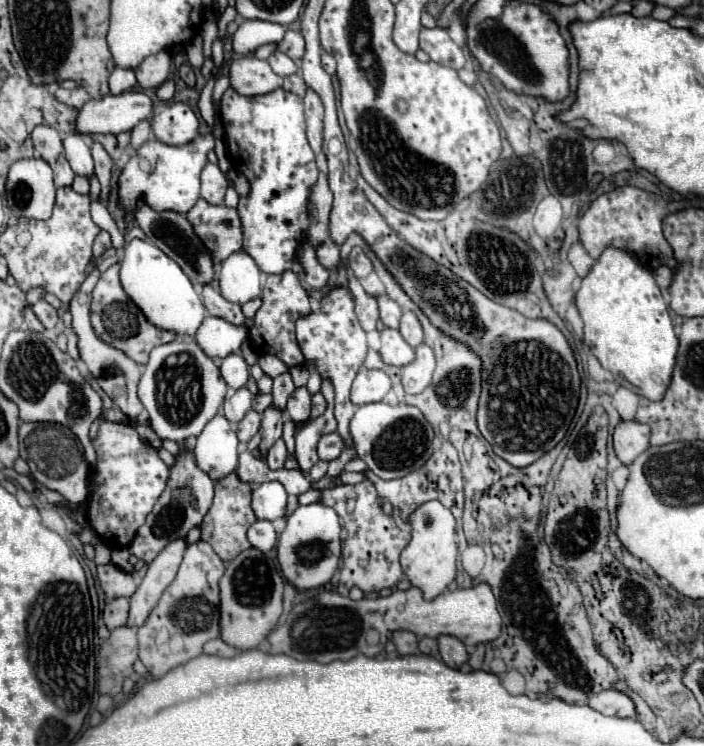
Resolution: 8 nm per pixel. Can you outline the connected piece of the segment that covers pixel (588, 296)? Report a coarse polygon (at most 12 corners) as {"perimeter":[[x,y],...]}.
{"perimeter":[[607,247],[581,279],[583,343],[661,399],[679,341],[651,271]]}

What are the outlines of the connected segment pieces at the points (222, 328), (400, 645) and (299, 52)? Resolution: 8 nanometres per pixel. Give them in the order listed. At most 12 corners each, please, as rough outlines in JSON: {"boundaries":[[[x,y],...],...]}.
{"boundaries":[[[221,317],[203,319],[195,335],[211,359],[239,353],[245,327]],[[395,631],[399,655],[417,655],[419,641],[409,631]],[[287,29],[279,49],[299,61],[305,41],[299,31]]]}

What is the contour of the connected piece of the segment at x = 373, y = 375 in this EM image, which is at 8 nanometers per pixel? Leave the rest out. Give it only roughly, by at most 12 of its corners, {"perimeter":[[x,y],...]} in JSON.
{"perimeter":[[361,369],[351,387],[355,405],[381,401],[387,373]]}

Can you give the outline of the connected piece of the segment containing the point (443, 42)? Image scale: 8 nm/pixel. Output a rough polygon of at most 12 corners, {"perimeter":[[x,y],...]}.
{"perimeter":[[421,27],[419,47],[451,69],[465,67],[463,51],[443,27]]}

